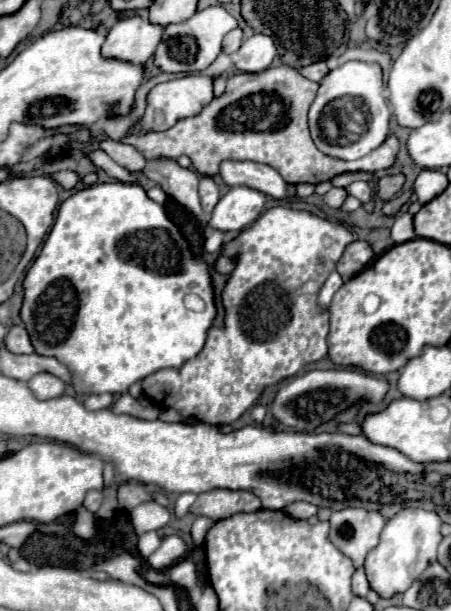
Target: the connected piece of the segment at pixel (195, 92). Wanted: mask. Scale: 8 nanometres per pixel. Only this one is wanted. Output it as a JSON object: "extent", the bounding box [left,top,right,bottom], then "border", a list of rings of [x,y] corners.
{"extent":[142,75,214,131],"border":[[[186,75],[180,79],[160,83],[146,97],[146,113],[144,113],[142,125],[150,131],[170,129],[178,119],[200,113],[200,109],[206,103],[210,103],[212,97],[214,97],[212,95],[212,77],[206,77],[206,75]]]}

